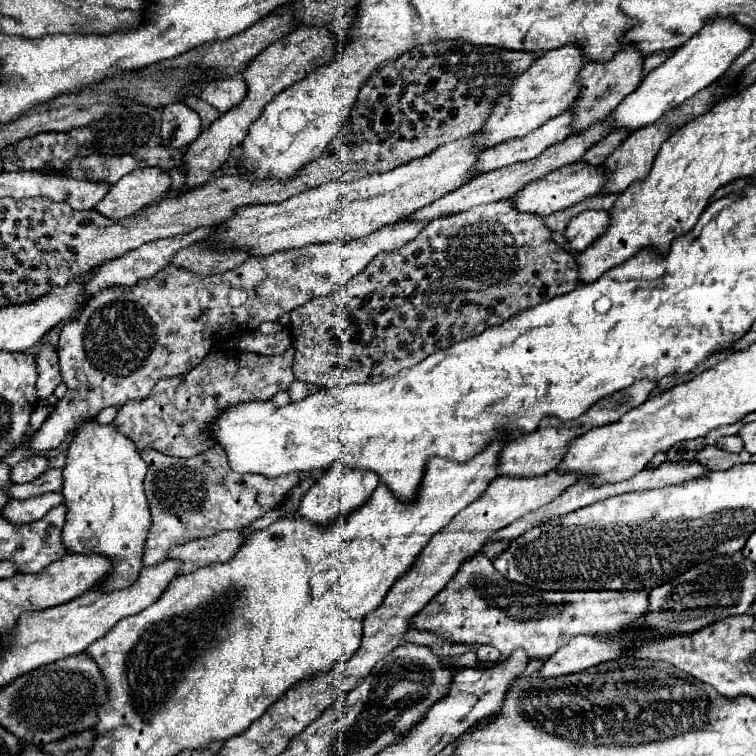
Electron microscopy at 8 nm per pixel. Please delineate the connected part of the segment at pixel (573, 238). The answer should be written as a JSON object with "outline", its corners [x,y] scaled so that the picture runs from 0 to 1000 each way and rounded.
{"outline":[[[772,279],[765,287],[759,287],[751,295],[749,316],[754,321],[754,329],[772,332],[778,329],[788,316],[796,313],[796,308],[807,298],[807,282],[804,279]]]}

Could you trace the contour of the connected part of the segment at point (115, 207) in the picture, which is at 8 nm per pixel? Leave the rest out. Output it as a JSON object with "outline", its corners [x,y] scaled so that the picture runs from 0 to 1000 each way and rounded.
{"outline":[[[183,224],[151,242],[143,258],[127,271],[127,279],[146,290],[161,290],[188,279],[193,271],[222,258],[228,234],[217,224]]]}

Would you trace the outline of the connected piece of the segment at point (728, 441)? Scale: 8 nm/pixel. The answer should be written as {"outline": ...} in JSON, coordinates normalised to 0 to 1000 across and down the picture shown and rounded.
{"outline":[[[975,574],[952,578],[947,591],[968,599],[976,599],[984,594],[983,583]]]}

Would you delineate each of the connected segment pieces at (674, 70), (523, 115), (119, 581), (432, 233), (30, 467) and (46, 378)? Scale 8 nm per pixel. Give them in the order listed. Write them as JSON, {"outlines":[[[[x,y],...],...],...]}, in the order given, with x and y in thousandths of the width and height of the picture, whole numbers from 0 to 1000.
{"outlines":[[[[968,25],[939,28],[923,46],[918,46],[910,57],[897,62],[892,73],[886,73],[870,91],[865,91],[857,102],[852,102],[844,118],[833,123],[807,149],[807,157],[812,160],[815,168],[828,168],[836,173],[865,163],[884,144],[892,144],[894,139],[899,139],[926,118],[952,104],[952,99],[958,99],[966,83],[992,60],[992,54],[995,54],[995,41]]],[[[765,57],[757,60],[746,60],[730,67],[717,70],[709,83],[698,91],[698,97],[688,99],[677,118],[661,128],[661,134],[656,136],[651,152],[646,155],[643,165],[640,165],[640,176],[643,184],[638,187],[638,192],[643,194],[656,194],[672,184],[680,181],[693,181],[701,173],[706,173],[709,168],[714,168],[717,163],[722,163],[728,155],[735,155],[746,147],[751,147],[759,134],[765,131],[767,123],[767,91],[772,89],[775,75],[770,70],[770,62]]],[[[124,552],[111,554],[93,589],[87,602],[87,618],[85,618],[85,647],[82,655],[87,660],[87,694],[82,702],[82,716],[90,729],[98,731],[135,731],[151,742],[148,761],[135,771],[140,779],[164,779],[175,774],[188,753],[188,724],[198,700],[198,676],[196,663],[190,655],[190,636],[193,628],[193,612],[185,604],[185,597],[180,594],[177,583],[164,578],[159,567],[153,567],[151,560],[132,562]]],[[[677,263],[635,271],[614,282],[574,290],[540,324],[495,340],[476,364],[444,382],[444,388],[415,393],[397,409],[389,409],[384,417],[386,462],[392,464],[386,491],[392,501],[423,512],[500,507],[556,480],[574,464],[593,462],[603,451],[667,427],[696,406],[754,388],[762,377],[762,343],[730,319],[730,303],[722,300],[722,287],[688,282],[677,271]]],[[[42,602],[32,610],[26,610],[19,620],[16,620],[16,636],[19,639],[40,639],[48,631],[53,631],[61,620],[63,620],[66,607],[58,602]]],[[[58,456],[58,462],[48,470],[48,478],[50,478],[48,520],[50,520],[50,530],[58,530],[71,520],[74,509],[82,504],[77,485],[77,467],[66,456]]]]}

